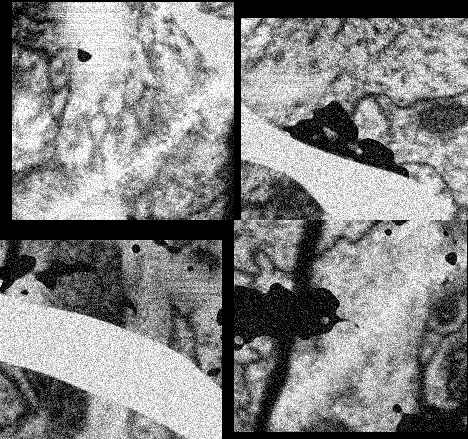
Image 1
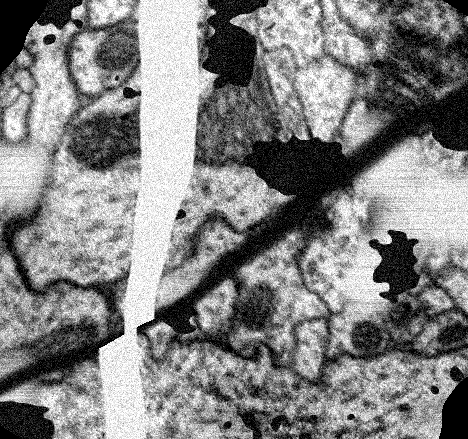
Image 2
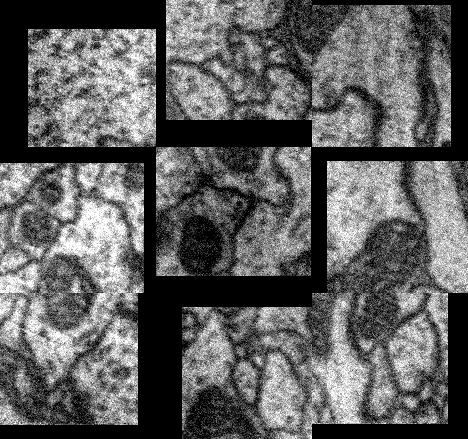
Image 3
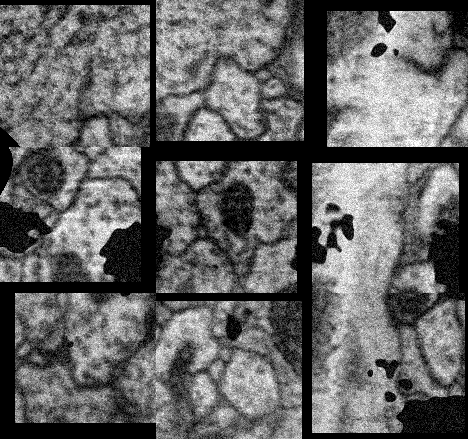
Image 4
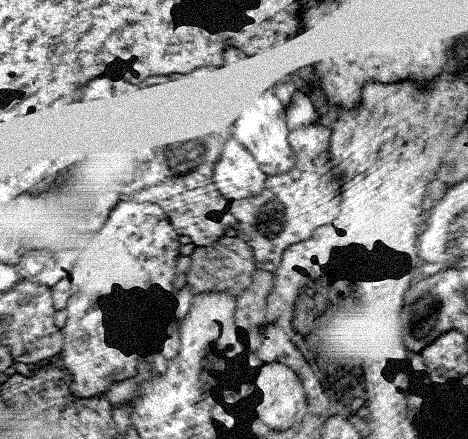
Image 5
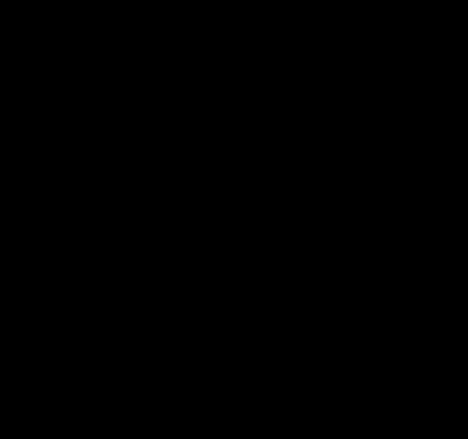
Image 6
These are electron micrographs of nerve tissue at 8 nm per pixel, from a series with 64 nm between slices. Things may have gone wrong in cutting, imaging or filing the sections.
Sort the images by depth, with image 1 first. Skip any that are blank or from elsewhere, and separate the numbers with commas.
1, 5, 4, 2, 3

